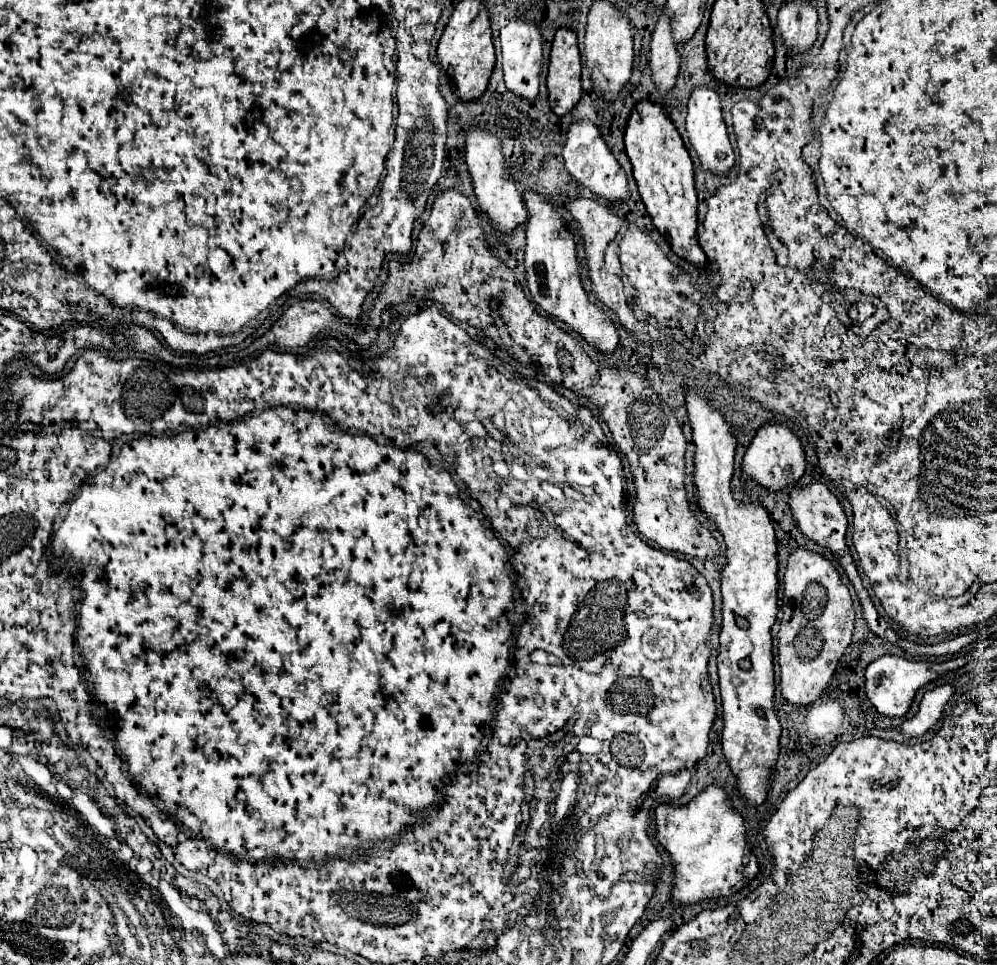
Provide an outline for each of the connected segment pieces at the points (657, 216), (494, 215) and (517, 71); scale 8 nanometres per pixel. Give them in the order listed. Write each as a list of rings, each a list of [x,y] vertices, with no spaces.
[[[642,101],[634,107],[628,127],[626,127],[626,153],[630,157],[634,179],[640,191],[640,197],[646,205],[648,215],[652,217],[658,233],[670,243],[672,251],[692,263],[698,271],[706,271],[706,255],[696,241],[696,189],[694,189],[694,167],[692,159],[668,119],[662,107]]]
[[[472,129],[466,137],[466,163],[468,163],[468,173],[472,179],[472,187],[474,187],[478,207],[482,213],[486,213],[492,227],[496,231],[500,231],[500,235],[504,237],[504,243],[506,243],[510,239],[512,231],[518,225],[526,223],[528,211],[524,207],[520,193],[516,191],[510,169],[504,163],[504,157],[500,151],[500,139],[492,133],[488,133],[486,129]]]
[[[512,19],[504,29],[500,29],[502,45],[502,71],[508,91],[522,99],[534,99],[538,95],[540,67],[542,67],[542,35],[534,23]]]

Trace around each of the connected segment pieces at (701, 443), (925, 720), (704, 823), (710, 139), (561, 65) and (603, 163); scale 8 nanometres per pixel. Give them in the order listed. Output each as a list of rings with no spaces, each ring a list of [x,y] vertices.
[[[698,393],[686,397],[688,417],[694,431],[696,469],[694,481],[698,489],[698,503],[706,517],[716,523],[726,541],[726,567],[722,571],[722,631],[718,653],[718,675],[724,707],[722,751],[736,775],[736,789],[746,805],[758,807],[770,791],[770,773],[776,765],[780,747],[780,723],[774,713],[774,671],[772,671],[772,637],[770,629],[776,621],[778,605],[778,561],[776,537],[768,513],[760,503],[738,503],[730,491],[734,473],[736,437],[724,415],[718,413]]]
[[[938,685],[932,691],[924,693],[924,697],[920,701],[918,713],[910,721],[902,723],[902,735],[906,739],[910,739],[910,737],[922,737],[930,727],[936,725],[936,721],[940,719],[942,709],[944,709],[944,705],[948,703],[948,699],[952,695],[954,695],[954,689],[950,685]]]
[[[718,785],[706,787],[684,807],[658,805],[654,815],[656,839],[670,853],[674,865],[670,891],[674,907],[688,907],[706,899],[730,897],[758,875],[758,861],[746,843],[744,819],[728,805],[726,793]]]
[[[696,87],[690,95],[688,101],[688,117],[686,117],[686,131],[688,131],[688,139],[690,145],[694,147],[694,151],[698,153],[698,159],[702,163],[702,169],[708,175],[714,177],[724,177],[730,173],[730,169],[734,167],[734,151],[728,139],[728,131],[726,125],[722,121],[722,111],[720,111],[720,97],[716,91],[708,89],[708,87]]]
[[[558,29],[552,41],[550,67],[548,67],[548,101],[558,117],[568,115],[582,97],[580,85],[580,51],[576,33]]]
[[[580,121],[574,123],[568,131],[568,141],[564,145],[564,167],[566,171],[586,189],[590,189],[592,193],[604,197],[610,203],[626,203],[630,199],[628,193],[628,183],[626,183],[626,175],[622,171],[622,167],[618,165],[618,161],[614,159],[612,151],[608,149],[608,145],[604,143],[604,139],[600,137],[600,131],[596,129],[594,123],[590,121]]]

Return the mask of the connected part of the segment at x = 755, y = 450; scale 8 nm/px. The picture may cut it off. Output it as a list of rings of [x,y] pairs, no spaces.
[[[764,425],[756,437],[752,439],[744,461],[742,461],[742,481],[754,481],[764,489],[780,491],[792,483],[796,483],[804,475],[804,449],[798,437],[786,425]]]

